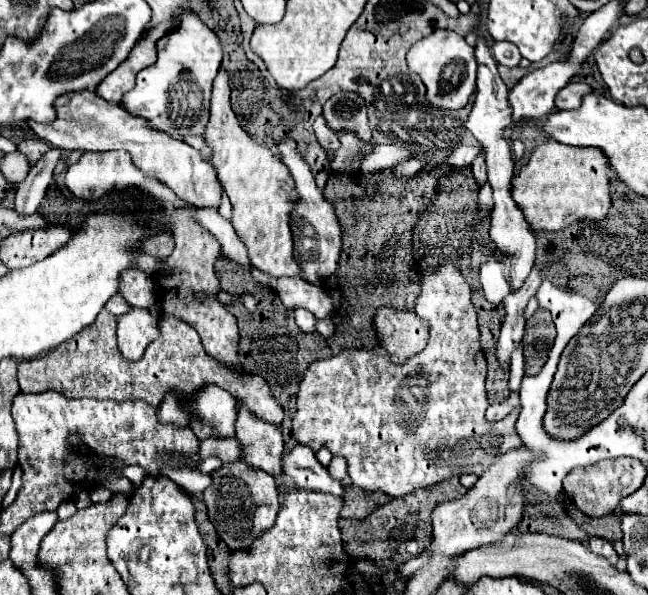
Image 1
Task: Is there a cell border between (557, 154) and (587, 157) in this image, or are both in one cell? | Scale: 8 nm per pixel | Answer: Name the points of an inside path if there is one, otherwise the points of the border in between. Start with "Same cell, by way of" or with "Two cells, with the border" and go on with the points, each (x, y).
Same cell, by way of (572, 150)

